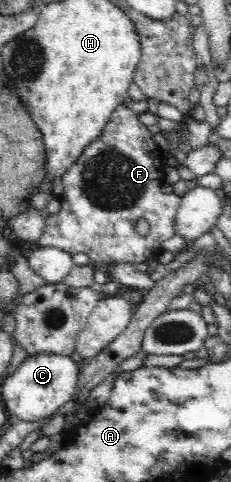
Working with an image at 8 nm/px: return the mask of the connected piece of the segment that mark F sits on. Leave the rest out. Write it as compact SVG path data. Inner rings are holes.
M118 105L105 123L101 135L93 139L81 156L69 165L63 175L63 194L59 198L62 210L58 214L51 214L46 221L38 247L57 247L67 251L71 256L85 253L91 258L92 264L115 265L119 263L138 264L151 263L163 249L162 245L176 233L176 215L181 198L161 192L166 182L165 156L163 151L153 141L153 135L147 126L137 120L137 114L128 105ZM139 217L145 217L150 225L150 232L146 237L135 233L135 224Z

